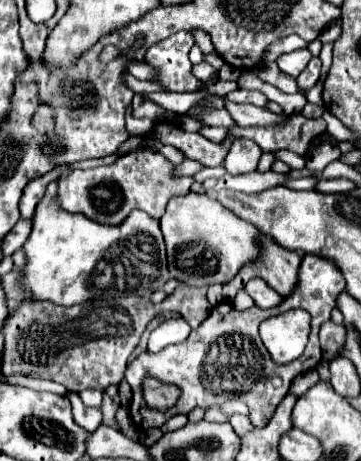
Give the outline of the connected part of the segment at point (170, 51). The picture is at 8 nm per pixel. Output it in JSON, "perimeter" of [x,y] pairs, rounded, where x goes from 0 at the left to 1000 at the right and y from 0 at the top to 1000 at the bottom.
{"perimeter":[[[499,65],[482,78],[460,82],[454,91],[432,91],[421,104],[410,104],[404,113],[404,137],[432,152],[432,178],[465,195],[465,200],[543,200],[548,191],[560,191],[560,178],[548,169],[537,169],[537,161],[526,156],[532,134],[521,130],[521,113],[537,100],[537,74],[526,65]]]}

